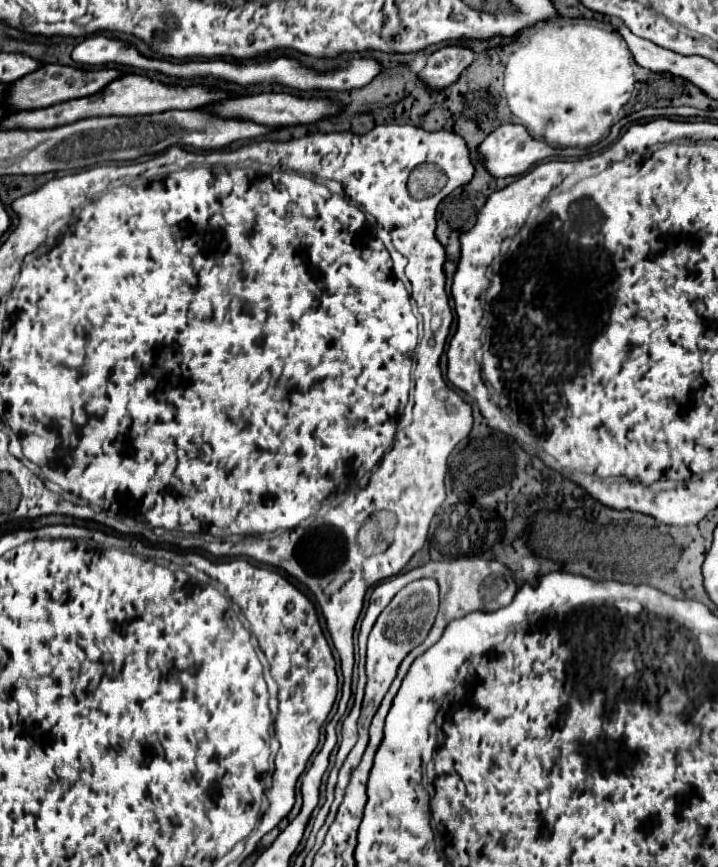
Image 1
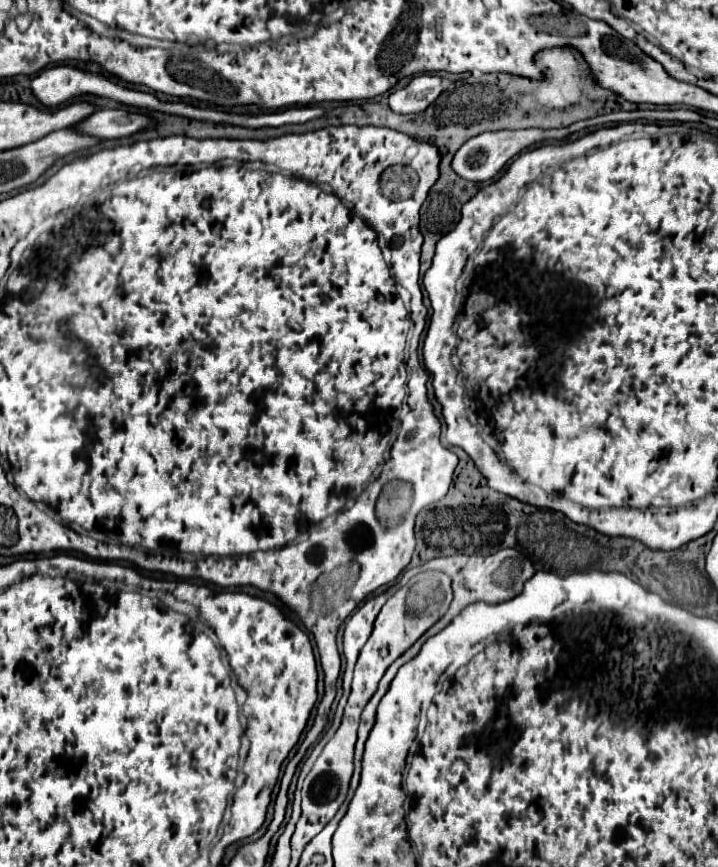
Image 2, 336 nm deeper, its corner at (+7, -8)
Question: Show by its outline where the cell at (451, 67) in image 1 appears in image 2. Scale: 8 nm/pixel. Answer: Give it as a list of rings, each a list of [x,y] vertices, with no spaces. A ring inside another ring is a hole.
[[[419,74],[409,80],[405,88],[389,96],[389,106],[397,114],[423,112],[443,92],[443,80],[435,74]]]

